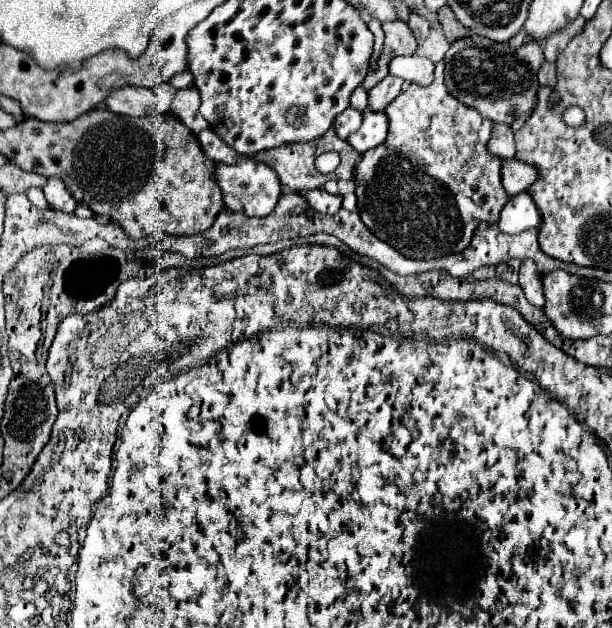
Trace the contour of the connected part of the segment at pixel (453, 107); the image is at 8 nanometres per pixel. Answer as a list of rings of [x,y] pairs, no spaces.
[[[443,62],[435,64],[435,80],[429,86],[419,86],[419,84],[409,84],[407,90],[403,90],[387,108],[385,114],[389,118],[389,134],[385,138],[385,142],[381,142],[379,146],[367,150],[361,154],[361,160],[355,166],[355,194],[357,194],[357,206],[359,206],[359,214],[361,220],[367,224],[367,228],[371,228],[371,232],[375,232],[381,240],[387,240],[391,246],[399,248],[399,252],[403,252],[405,256],[411,258],[437,258],[437,256],[445,256],[445,254],[453,254],[453,252],[461,252],[463,248],[467,248],[467,244],[471,242],[471,236],[475,234],[475,230],[483,224],[497,224],[499,220],[499,212],[503,208],[503,204],[509,200],[503,184],[501,184],[501,158],[493,156],[487,150],[487,142],[491,138],[491,120],[479,116],[479,112],[475,112],[473,108],[467,108],[463,102],[455,100],[445,84],[443,84]]]

